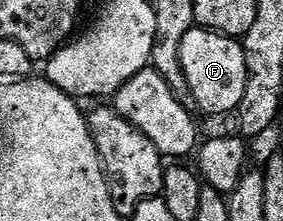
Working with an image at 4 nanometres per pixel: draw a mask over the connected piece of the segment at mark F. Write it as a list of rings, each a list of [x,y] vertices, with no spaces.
[[[193,26],[186,38],[182,38],[180,57],[186,82],[190,82],[190,94],[199,111],[204,111],[208,116],[224,116],[239,109],[242,94],[246,94],[248,77],[244,45],[239,39],[212,32],[209,28]]]

